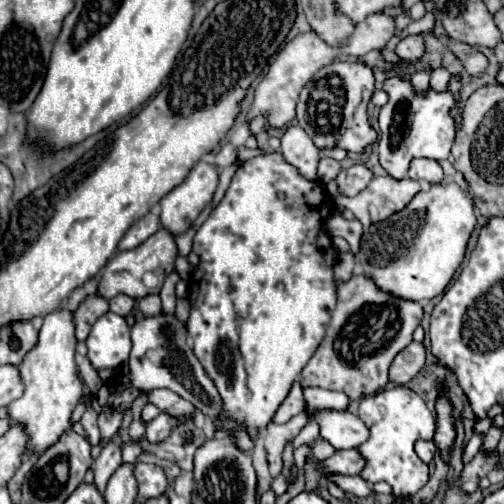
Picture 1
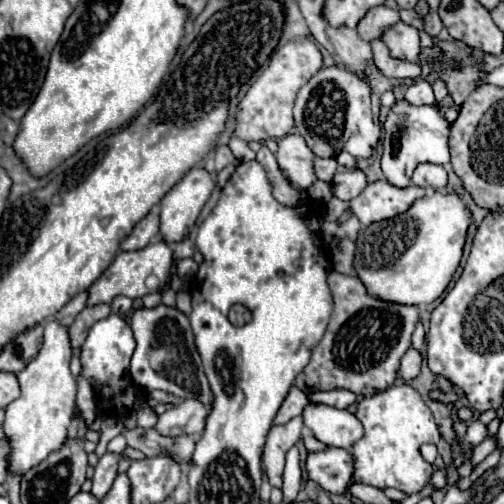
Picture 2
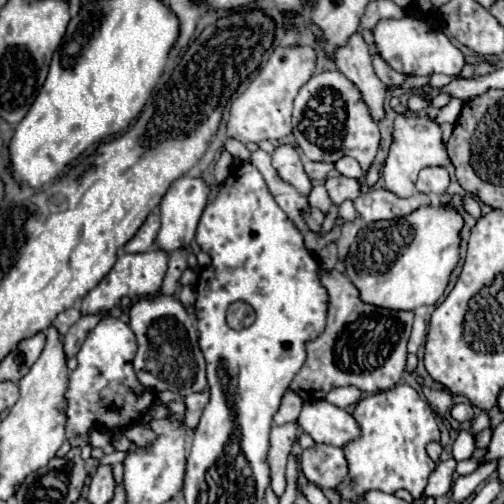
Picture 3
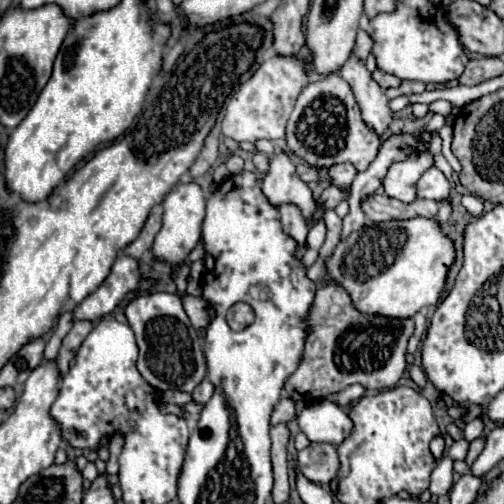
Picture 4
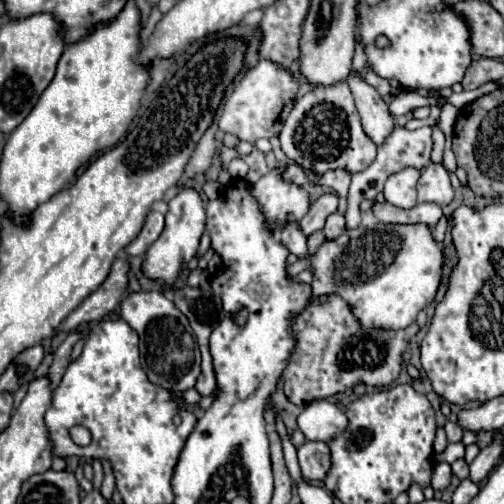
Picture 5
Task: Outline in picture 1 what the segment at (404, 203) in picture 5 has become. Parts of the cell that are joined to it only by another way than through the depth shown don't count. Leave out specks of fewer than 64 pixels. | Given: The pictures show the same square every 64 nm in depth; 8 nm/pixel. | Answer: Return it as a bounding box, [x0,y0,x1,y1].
[378,76,460,180]

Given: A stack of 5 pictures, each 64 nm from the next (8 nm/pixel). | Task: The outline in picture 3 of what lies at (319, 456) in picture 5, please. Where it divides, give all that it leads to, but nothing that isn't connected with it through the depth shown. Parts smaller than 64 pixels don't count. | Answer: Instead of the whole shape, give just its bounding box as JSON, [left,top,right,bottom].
[300,444,348,490]

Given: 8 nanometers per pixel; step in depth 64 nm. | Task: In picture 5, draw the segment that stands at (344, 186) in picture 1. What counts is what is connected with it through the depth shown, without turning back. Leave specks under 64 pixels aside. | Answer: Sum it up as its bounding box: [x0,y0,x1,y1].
[298,194,338,236]

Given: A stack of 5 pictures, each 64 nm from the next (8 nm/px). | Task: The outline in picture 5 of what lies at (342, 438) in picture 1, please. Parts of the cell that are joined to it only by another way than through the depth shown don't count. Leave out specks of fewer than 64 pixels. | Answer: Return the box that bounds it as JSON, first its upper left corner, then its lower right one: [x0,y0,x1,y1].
[298,400,348,442]

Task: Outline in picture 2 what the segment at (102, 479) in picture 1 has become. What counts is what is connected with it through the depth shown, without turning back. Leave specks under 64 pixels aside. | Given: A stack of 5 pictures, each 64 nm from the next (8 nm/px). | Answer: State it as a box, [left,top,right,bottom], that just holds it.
[92,454,118,500]

